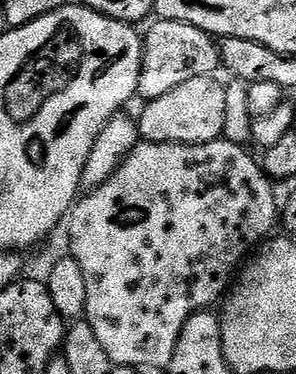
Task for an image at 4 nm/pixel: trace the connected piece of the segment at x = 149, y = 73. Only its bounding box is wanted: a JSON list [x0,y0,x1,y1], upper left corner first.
[139,19,221,102]

